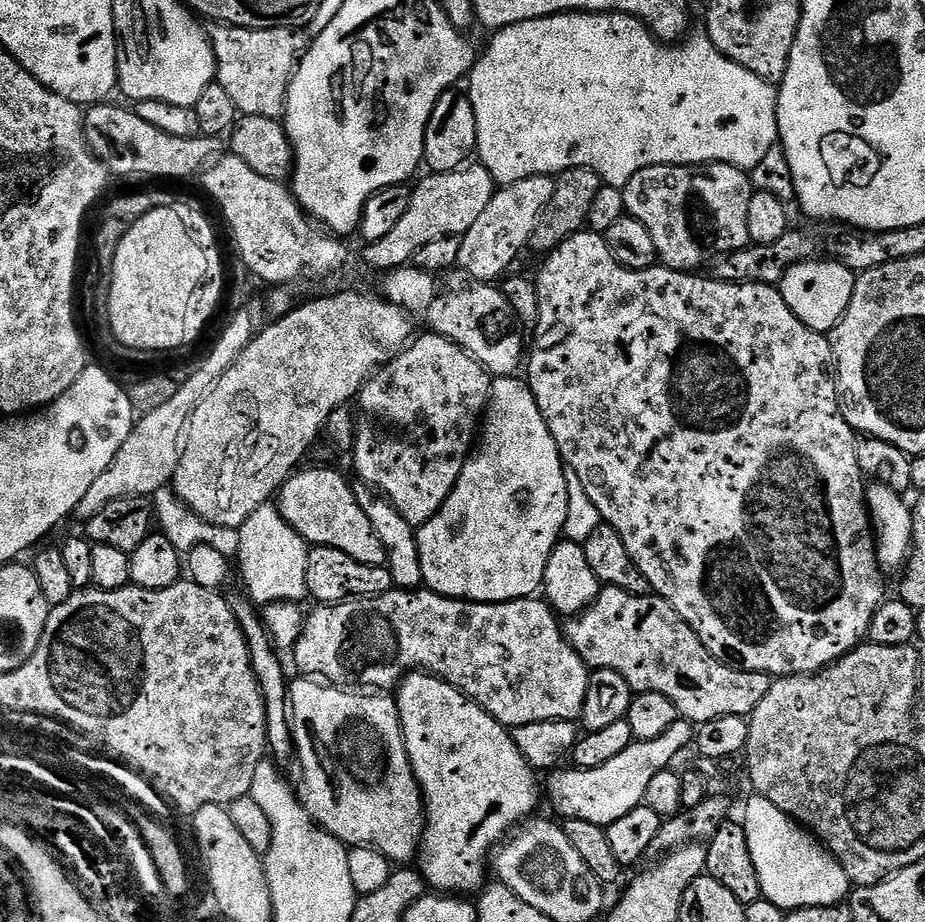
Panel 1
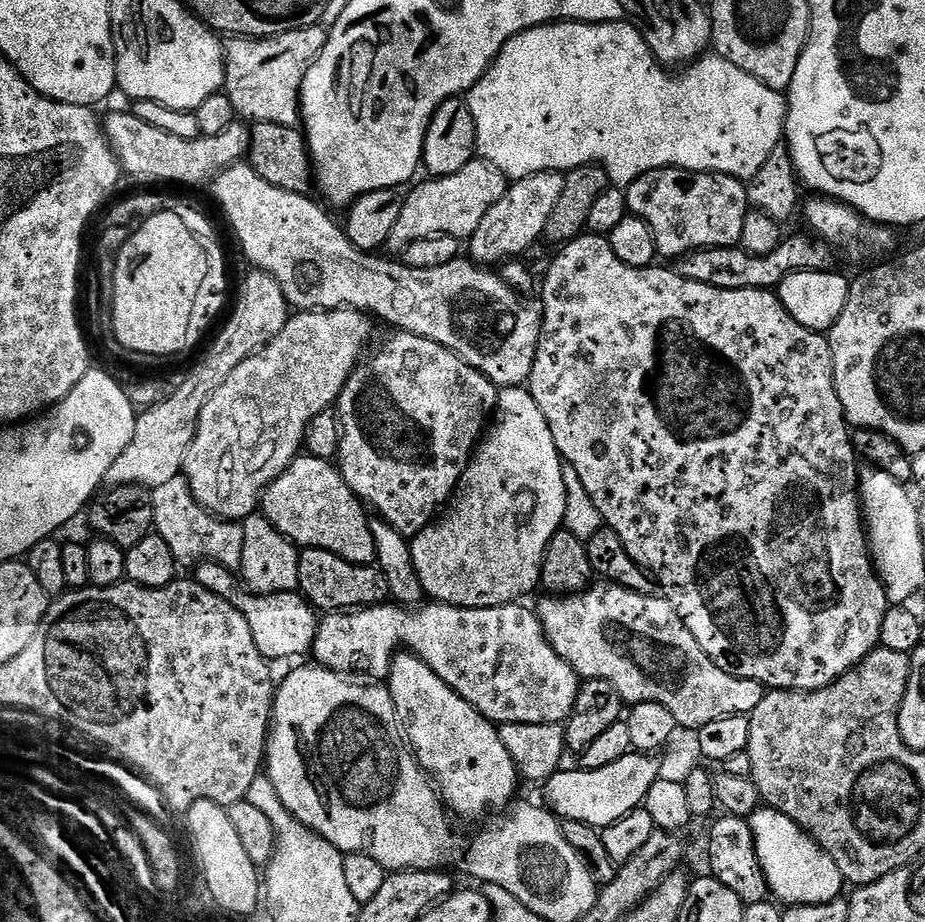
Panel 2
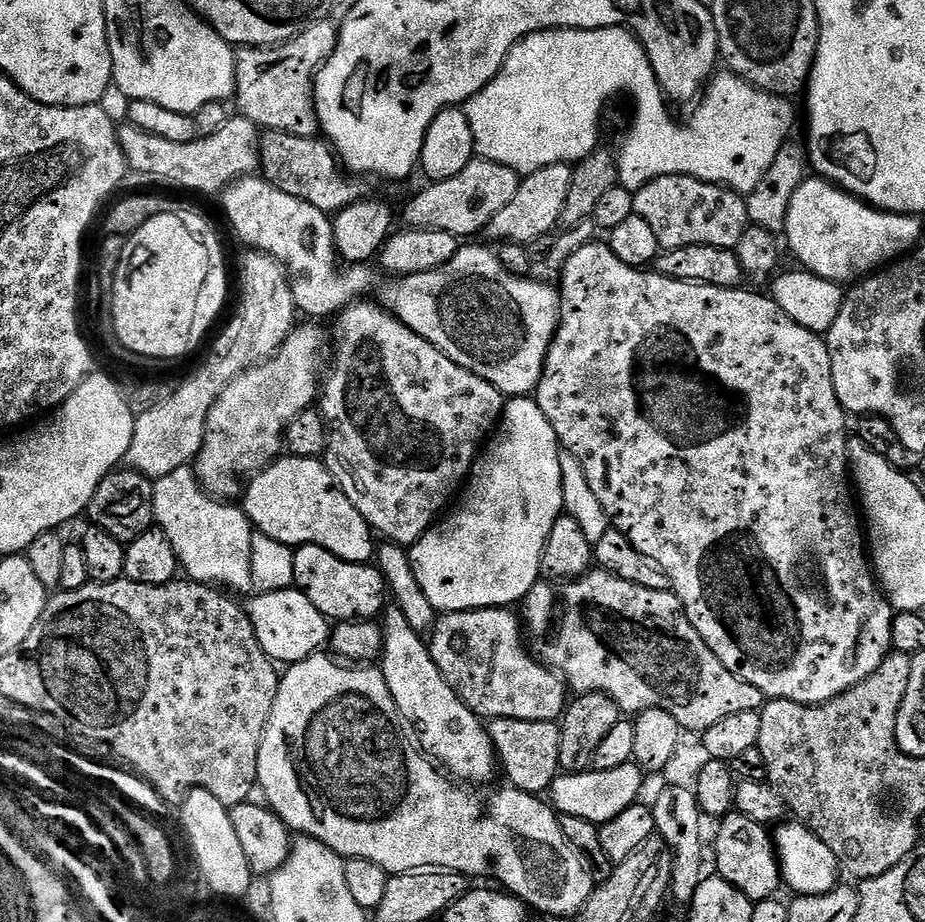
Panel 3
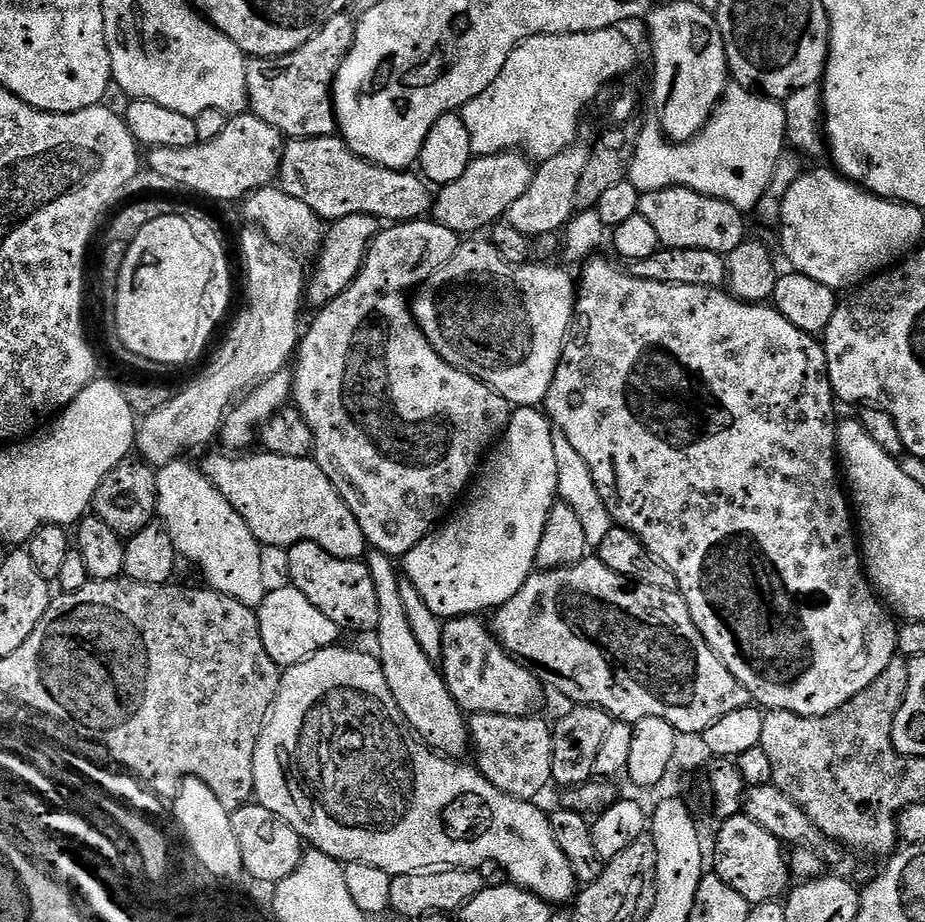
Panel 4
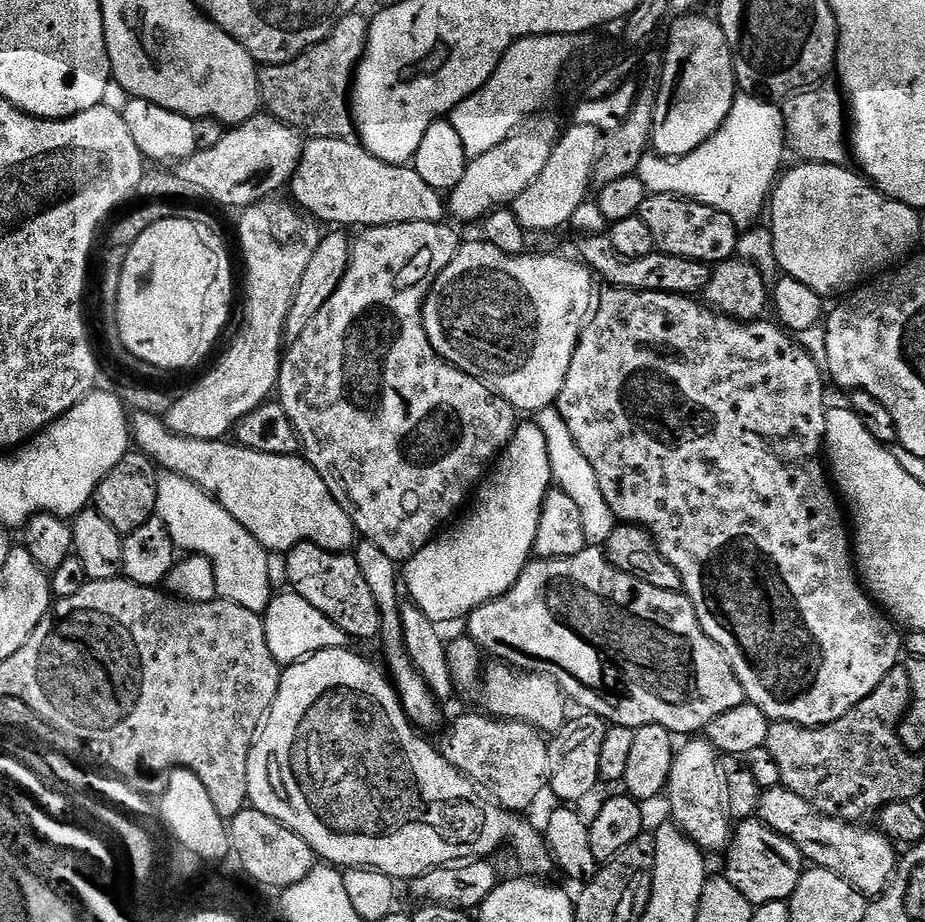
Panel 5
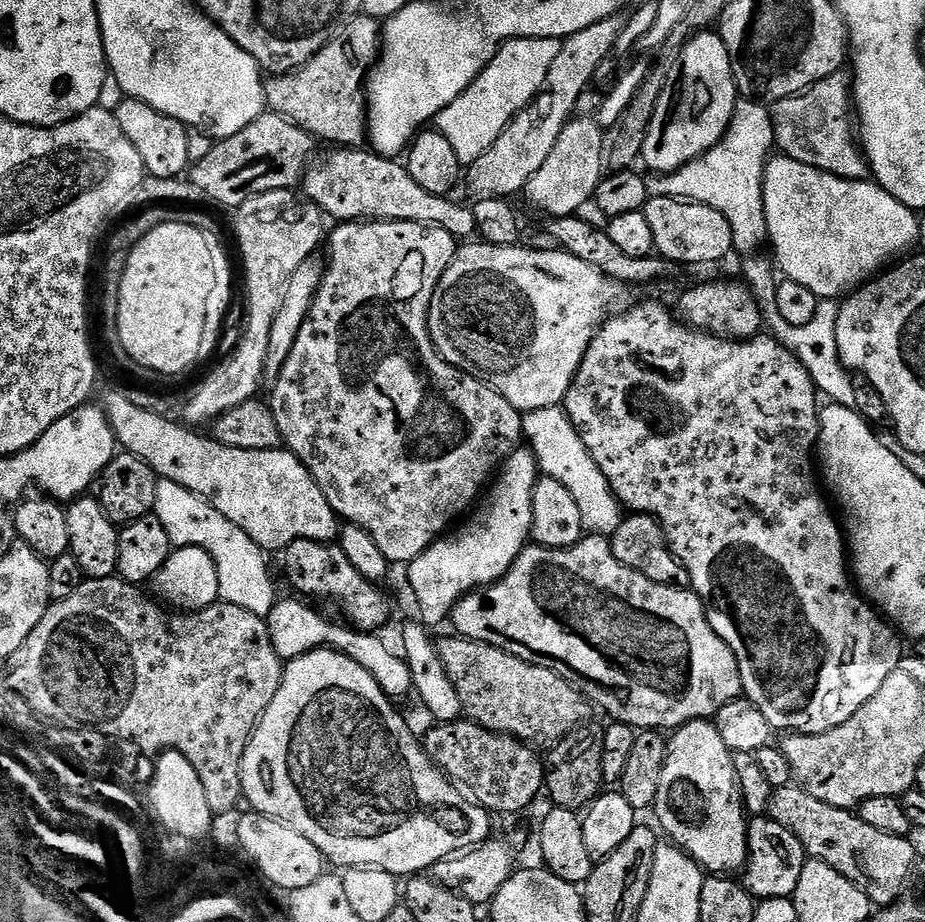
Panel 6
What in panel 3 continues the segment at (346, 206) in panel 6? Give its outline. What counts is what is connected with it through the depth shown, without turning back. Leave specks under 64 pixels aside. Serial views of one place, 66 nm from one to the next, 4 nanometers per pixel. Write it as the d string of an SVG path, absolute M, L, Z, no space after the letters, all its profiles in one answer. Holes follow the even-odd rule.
M265 131L260 137L259 171L263 179L278 186L282 194L302 198L302 202L310 202L310 206L318 206L318 210L329 214L341 212L346 206L365 199L366 196L363 184L365 181L360 178L349 178L332 145L316 136L295 136L285 132Z

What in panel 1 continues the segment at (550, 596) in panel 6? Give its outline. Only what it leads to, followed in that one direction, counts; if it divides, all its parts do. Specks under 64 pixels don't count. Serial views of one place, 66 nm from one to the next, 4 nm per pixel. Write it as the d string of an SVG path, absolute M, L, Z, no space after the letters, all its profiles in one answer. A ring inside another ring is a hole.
M601 587L598 598L579 616L569 619L566 624L568 643L572 645L589 669L609 668L615 672L631 673L640 676L643 691L664 692L670 702L676 704L681 717L699 726L710 723L727 715L749 717L752 711L766 698L773 682L773 677L757 672L739 672L737 668L718 662L702 646L694 630L661 596L635 596L626 590Z

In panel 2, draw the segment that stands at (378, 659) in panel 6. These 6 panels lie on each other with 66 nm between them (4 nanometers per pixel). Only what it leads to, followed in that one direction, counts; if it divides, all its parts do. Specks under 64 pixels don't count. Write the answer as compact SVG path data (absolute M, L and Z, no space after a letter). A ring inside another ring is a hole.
M205 560L204 563L195 565L194 572L197 584L206 586L206 590L218 594L218 598L226 598L226 602L230 602L230 606L237 608L242 618L246 618L258 650L262 650L268 661L292 660L295 656L307 657L311 653L312 643L316 637L318 612L299 591L257 596L242 590L241 581L233 569L223 568L212 560Z

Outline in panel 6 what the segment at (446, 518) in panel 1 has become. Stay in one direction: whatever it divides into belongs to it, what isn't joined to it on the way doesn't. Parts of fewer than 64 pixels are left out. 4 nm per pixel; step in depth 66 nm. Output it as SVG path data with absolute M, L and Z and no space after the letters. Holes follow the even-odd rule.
M531 447L517 448L504 461L475 511L459 527L435 540L425 552L418 554L418 558L407 565L408 584L420 603L419 619L425 625L433 626L443 620L445 623L463 596L495 584L508 573L518 554L529 543L534 486L541 475Z

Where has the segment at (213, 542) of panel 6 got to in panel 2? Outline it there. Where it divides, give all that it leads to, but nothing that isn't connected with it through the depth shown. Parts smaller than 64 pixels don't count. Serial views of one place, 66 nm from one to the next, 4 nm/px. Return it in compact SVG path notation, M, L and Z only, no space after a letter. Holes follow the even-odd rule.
M183 475L170 478L163 486L151 489L152 505L154 506L155 535L170 546L170 554L174 554L177 565L195 566L212 560L223 568L239 569L242 562L242 534L243 527L231 520L222 520L213 516L196 501L190 490L188 481Z

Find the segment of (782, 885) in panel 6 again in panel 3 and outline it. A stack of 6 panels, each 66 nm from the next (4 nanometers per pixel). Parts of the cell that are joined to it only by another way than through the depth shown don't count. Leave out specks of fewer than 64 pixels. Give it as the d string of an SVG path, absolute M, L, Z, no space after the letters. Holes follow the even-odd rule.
M731 811L727 816L719 821L720 829L716 832L716 868L715 875L721 876L730 886L742 890L746 898L753 902L758 900L770 900L777 895L776 892L782 888L782 879L780 873L780 862L777 859L776 846L773 843L773 837L765 825L751 821L738 811Z

